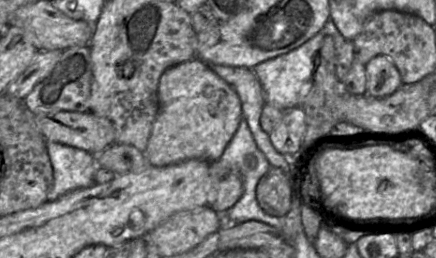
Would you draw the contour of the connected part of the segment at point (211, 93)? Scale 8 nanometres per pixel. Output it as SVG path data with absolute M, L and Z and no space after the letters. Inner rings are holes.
M199 58L163 72L158 83L159 110L143 152L150 166L164 167L198 159L217 161L242 119L236 91Z

